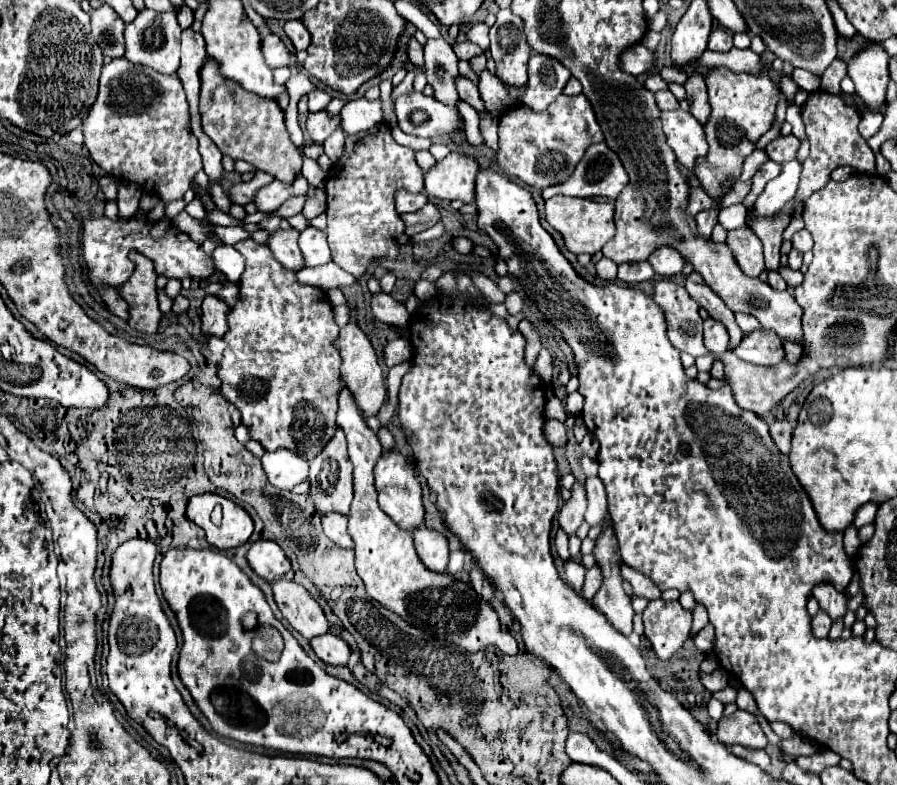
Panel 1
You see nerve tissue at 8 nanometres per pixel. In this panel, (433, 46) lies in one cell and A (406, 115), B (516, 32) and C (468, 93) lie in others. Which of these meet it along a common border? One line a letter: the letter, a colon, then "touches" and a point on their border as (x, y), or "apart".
A: touches (443, 102)
B: apart
C: touches (455, 86)

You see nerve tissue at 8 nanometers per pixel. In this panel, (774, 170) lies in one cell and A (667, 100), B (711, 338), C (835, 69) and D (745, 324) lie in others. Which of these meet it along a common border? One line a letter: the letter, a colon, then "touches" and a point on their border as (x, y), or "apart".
A: apart
B: apart
C: apart
D: apart

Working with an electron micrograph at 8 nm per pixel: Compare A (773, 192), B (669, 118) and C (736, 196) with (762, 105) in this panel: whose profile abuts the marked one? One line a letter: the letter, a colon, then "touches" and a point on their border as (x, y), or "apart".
A: apart
B: touches (707, 147)
C: touches (730, 190)

